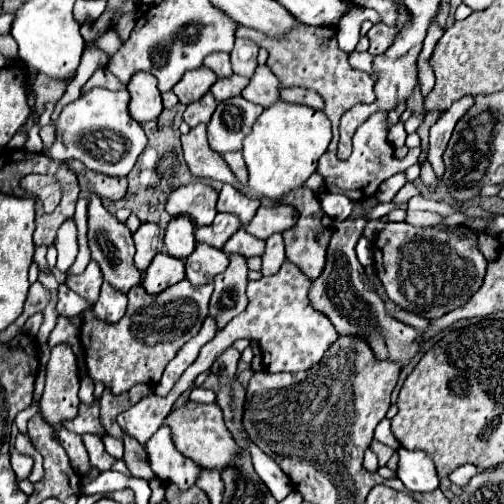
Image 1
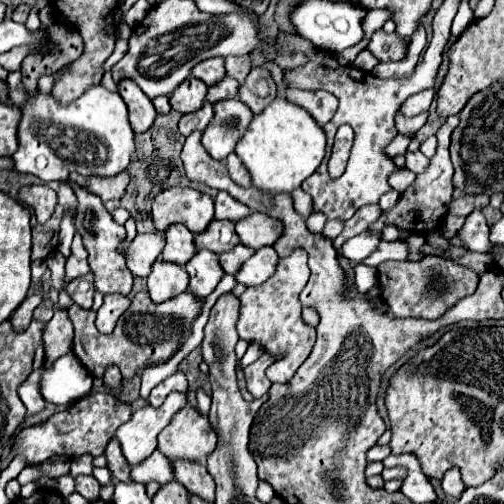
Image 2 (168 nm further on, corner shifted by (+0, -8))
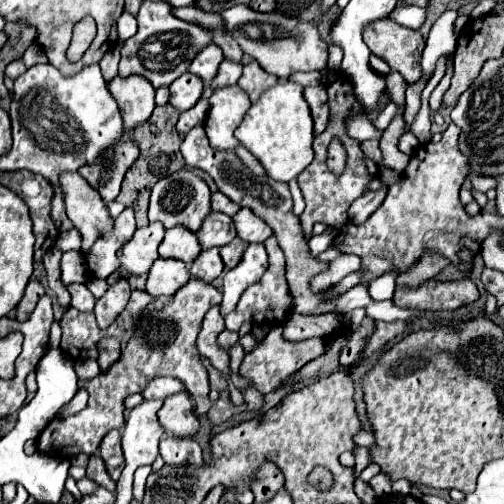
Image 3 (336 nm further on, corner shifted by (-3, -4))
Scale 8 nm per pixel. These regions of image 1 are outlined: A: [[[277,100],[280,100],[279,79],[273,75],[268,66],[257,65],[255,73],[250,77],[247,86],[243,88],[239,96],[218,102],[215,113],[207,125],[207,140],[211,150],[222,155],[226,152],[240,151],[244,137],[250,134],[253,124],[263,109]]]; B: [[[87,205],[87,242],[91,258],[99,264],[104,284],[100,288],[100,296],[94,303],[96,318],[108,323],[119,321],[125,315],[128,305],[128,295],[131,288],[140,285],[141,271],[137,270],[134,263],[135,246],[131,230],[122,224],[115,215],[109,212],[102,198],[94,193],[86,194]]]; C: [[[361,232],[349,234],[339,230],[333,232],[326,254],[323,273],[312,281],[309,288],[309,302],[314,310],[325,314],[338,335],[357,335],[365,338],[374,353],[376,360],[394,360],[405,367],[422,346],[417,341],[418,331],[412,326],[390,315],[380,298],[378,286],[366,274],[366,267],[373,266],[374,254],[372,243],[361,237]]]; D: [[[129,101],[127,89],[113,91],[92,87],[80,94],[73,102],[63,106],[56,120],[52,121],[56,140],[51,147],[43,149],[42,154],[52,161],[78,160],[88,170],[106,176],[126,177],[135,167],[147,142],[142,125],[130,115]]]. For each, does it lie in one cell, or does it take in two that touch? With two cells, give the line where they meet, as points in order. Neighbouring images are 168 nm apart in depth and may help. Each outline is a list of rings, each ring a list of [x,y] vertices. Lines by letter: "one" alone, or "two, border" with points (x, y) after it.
A: two, border (240, 96), (252, 101), (263, 108)
B: two, border (104, 282), (106, 281), (128, 294)
C: two, border (360, 239), (356, 242), (355, 254), (364, 268)
D: one

